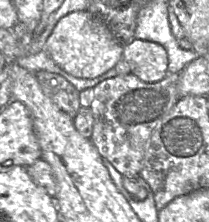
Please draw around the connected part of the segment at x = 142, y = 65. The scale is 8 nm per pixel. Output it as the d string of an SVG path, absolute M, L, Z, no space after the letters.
M134 38L125 44L123 58L131 73L144 82L155 83L168 74L167 51L156 42Z

